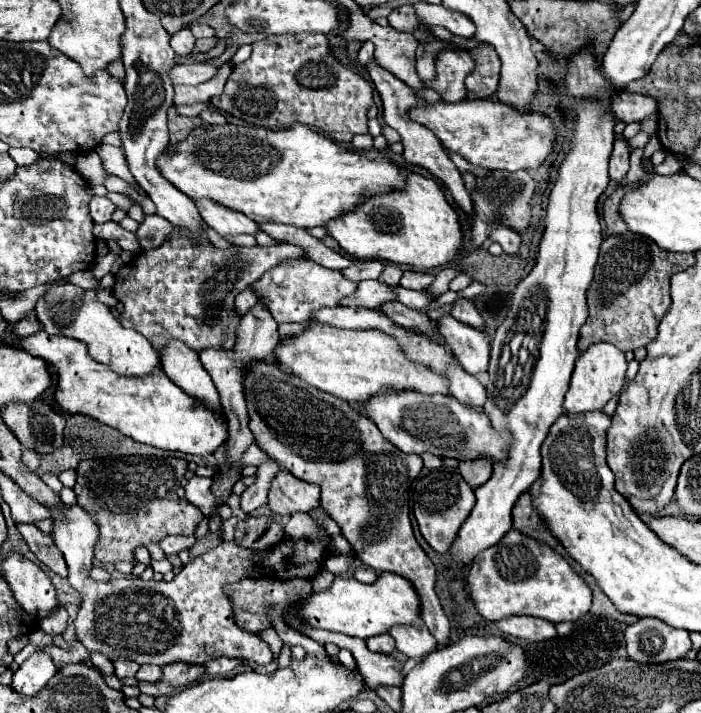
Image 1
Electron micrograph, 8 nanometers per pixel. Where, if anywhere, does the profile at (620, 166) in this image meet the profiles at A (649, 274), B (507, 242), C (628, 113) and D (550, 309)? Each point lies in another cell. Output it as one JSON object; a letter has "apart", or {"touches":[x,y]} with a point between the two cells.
{"A":"apart","B":"apart","C":"apart","D":{"touches":[608,159]}}

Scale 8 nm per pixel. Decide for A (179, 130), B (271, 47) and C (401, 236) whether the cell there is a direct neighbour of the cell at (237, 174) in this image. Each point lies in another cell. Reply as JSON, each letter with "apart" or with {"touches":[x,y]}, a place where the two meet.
{"A":{"touches":[187,137]},"B":{"touches":[312,129]},"C":{"touches":[370,197]}}

